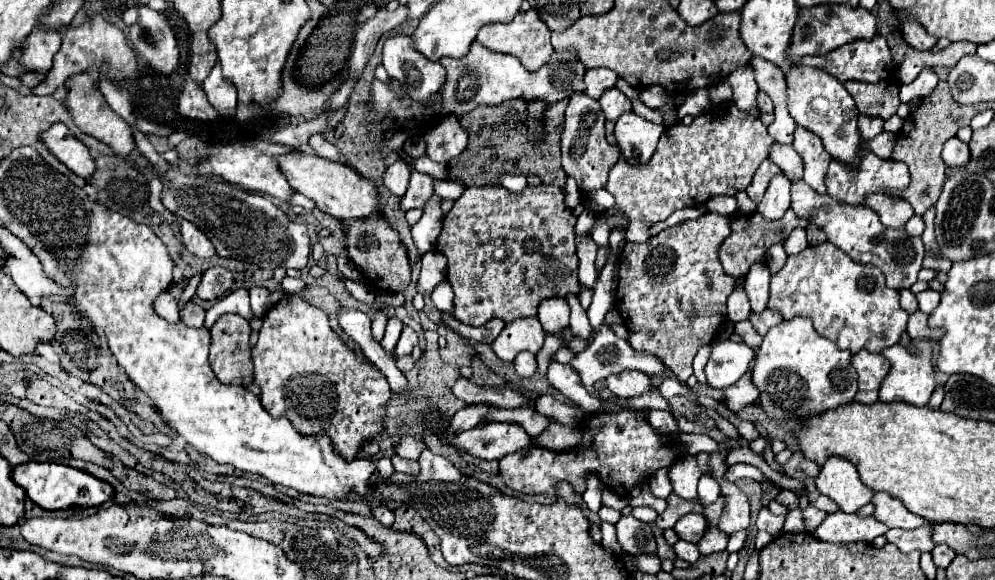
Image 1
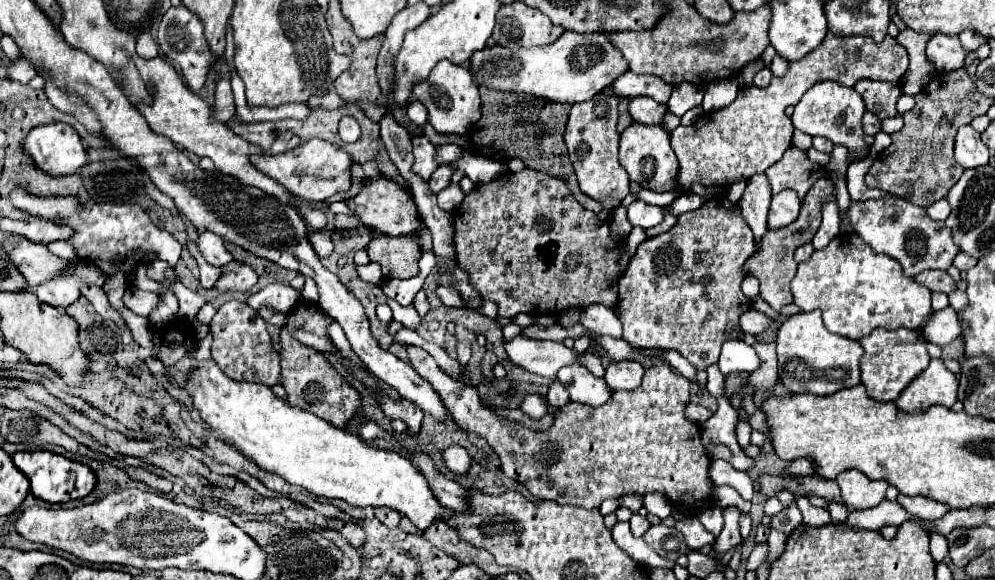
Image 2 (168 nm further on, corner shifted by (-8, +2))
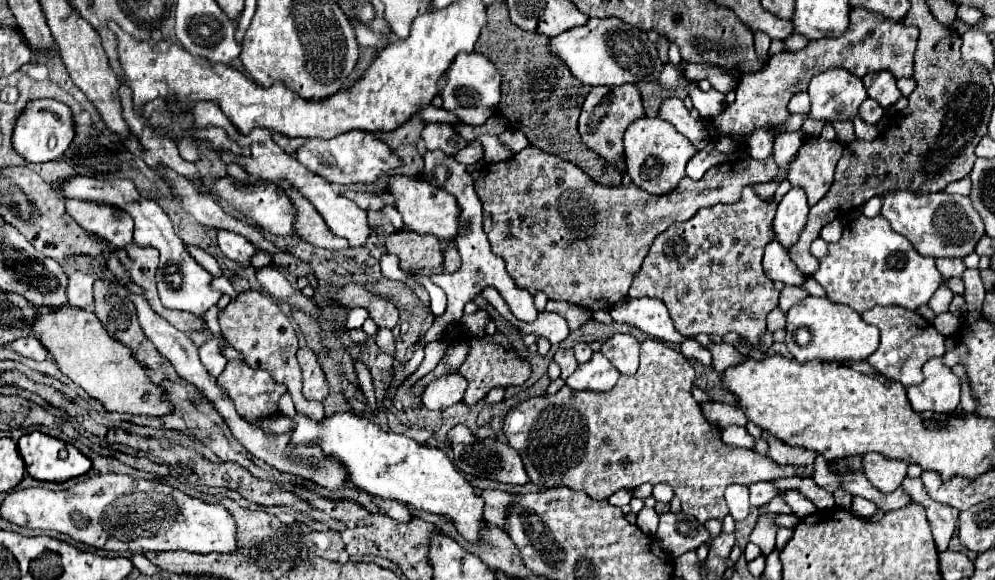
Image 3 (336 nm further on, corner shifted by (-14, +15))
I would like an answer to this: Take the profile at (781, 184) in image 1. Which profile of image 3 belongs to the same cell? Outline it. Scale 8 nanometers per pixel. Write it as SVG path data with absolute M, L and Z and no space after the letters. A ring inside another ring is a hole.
M792 188L780 200L774 218L774 232L778 242L784 246L784 250L790 250L798 242L798 236L806 226L808 210L810 206L806 202L806 194L802 192L802 188Z

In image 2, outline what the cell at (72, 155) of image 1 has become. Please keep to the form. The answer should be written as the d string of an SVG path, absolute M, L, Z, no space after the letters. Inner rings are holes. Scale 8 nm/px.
M52 123L32 129L24 141L24 149L52 175L78 173L88 165L88 151L76 129L68 123Z

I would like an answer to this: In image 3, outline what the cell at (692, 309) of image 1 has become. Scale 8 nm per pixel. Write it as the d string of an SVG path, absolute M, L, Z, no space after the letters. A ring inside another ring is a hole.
M784 180L775 201L767 204L752 188L744 188L740 202L702 208L694 218L672 224L656 236L628 296L662 300L670 310L676 330L684 336L724 336L736 332L756 344L766 330L768 312L778 306L778 290L762 270L762 256L774 236L772 220L777 204L791 188L790 182Z

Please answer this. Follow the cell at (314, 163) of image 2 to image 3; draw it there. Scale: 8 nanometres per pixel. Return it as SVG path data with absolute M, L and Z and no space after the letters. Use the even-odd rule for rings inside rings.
M350 130L350 132L344 132L330 140L312 138L296 152L296 158L298 158L298 162L302 162L306 168L316 172L324 180L328 180L332 184L340 184L340 186L348 186L348 184L356 184L356 182L374 184L382 174L386 174L390 170L398 170L404 164L386 142L382 142L380 138L376 138L370 132L362 132L362 130Z

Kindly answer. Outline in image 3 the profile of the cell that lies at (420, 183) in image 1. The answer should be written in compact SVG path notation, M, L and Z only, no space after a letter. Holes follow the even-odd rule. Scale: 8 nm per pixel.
M470 142L466 148L462 148L456 156L454 156L458 162L462 162L462 164L474 164L474 162L478 162L478 160L482 160L484 158L484 150L482 150L482 144L480 142Z

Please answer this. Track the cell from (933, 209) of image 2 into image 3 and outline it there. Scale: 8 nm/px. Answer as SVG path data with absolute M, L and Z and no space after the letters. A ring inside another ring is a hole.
M962 178L960 182L952 182L944 192L950 192L950 194L970 194L970 180L968 178Z

